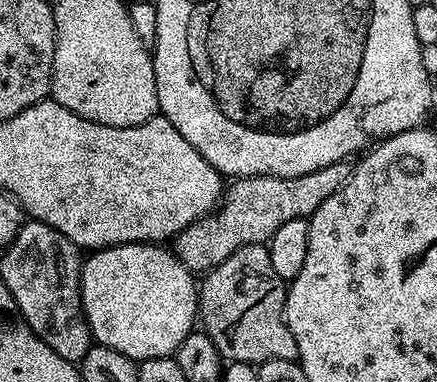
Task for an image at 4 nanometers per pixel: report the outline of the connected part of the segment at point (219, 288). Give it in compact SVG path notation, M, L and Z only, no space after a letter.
M248 245L235 251L208 270L203 280L199 285L199 321L226 362L298 360L295 335L291 335L285 322L287 282L271 267L271 255L265 245Z

